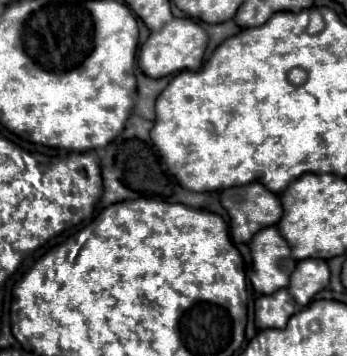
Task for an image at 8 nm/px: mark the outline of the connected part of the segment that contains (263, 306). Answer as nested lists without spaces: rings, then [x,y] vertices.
[[[282,288],[274,294],[260,296],[255,302],[255,324],[260,329],[282,329],[288,318],[296,312],[294,298],[290,298],[288,290]]]

